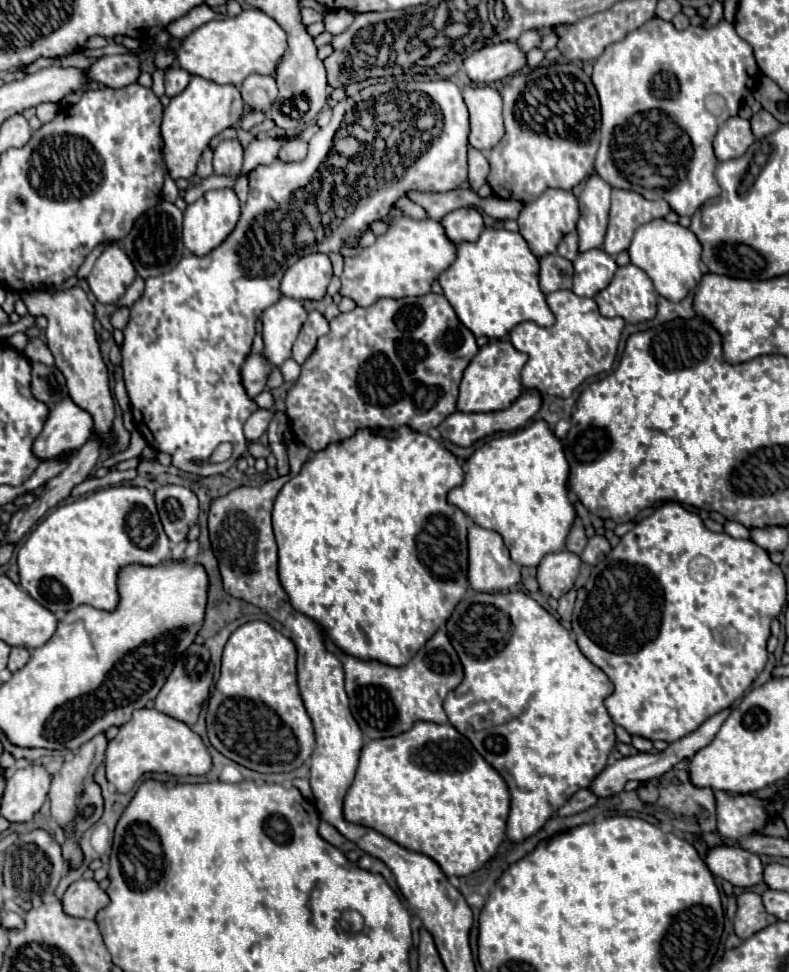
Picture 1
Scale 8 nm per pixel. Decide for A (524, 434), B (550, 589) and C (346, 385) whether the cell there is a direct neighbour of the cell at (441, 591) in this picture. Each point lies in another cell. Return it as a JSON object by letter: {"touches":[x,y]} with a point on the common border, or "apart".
{"A":{"touches":[453,488]},"B":"apart","C":{"touches":[349,437]}}

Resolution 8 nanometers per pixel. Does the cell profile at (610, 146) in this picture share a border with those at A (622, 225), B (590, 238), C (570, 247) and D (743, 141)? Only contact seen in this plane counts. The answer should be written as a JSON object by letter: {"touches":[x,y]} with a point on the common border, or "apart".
{"A":{"touches":[644,196]},"B":{"touches":[603,179]},"C":"apart","D":{"touches":[713,147]}}

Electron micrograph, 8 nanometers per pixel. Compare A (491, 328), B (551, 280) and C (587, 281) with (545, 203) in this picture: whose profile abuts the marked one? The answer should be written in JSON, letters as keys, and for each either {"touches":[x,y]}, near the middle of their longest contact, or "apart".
{"A":{"touches":[527,245]},"B":{"touches":[546,254]},"C":"apart"}

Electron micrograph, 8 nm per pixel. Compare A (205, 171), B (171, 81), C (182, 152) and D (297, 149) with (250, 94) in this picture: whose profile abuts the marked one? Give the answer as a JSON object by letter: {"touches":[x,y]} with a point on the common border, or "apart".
{"A":"apart","B":"apart","C":{"touches":[242,98]},"D":"apart"}

